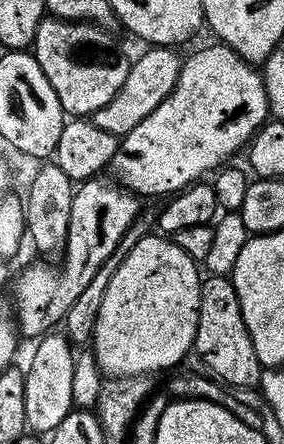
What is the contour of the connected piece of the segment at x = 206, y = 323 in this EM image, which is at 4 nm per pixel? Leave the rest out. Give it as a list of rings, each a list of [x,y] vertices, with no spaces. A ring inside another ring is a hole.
[[[209,274],[202,279],[193,348],[201,356],[204,367],[218,381],[235,387],[260,385],[263,366],[255,354],[251,334],[247,334],[247,322],[243,322],[243,310],[239,306],[239,294],[229,276]]]

